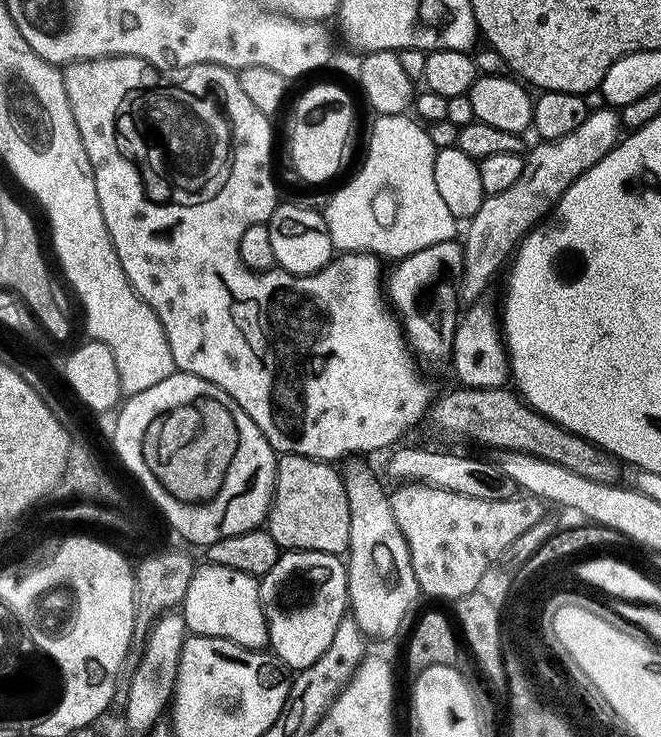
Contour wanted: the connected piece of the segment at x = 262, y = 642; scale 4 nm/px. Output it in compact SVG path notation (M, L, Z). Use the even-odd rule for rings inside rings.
M201 563L196 573L190 578L190 590L186 590L182 605L184 625L189 633L197 636L209 636L210 638L226 638L230 642L238 642L238 646L246 646L257 650L269 647L268 623L260 597L259 579L250 574L242 574L242 570L230 570L230 566L218 566L217 564Z

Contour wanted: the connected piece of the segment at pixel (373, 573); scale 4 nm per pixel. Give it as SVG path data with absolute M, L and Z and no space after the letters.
M348 458L343 461L342 475L344 478L344 489L346 490L346 498L350 506L350 542L348 543L348 551L346 553L346 567L348 569L348 603L350 605L350 615L356 619L360 629L364 631L365 637L372 638L377 636L378 639L384 640L387 636L392 636L404 624L404 619L408 616L408 611L416 604L416 599L421 599L422 593L418 586L418 578L414 574L414 566L412 565L412 558L410 556L410 546L406 542L406 538L402 534L402 530L398 526L398 522L394 518L392 510L392 502L389 493L384 493L384 488L380 485L378 477L372 473L372 468L367 464L367 459L364 458Z

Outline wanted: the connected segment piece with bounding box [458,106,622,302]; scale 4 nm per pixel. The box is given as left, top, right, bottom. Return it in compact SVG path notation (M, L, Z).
M608 106L589 111L582 126L557 140L537 143L537 148L532 153L529 151L524 173L514 186L510 186L510 190L502 190L493 196L485 195L482 206L478 206L471 220L467 221L468 233L464 238L462 236L464 265L458 276L458 292L464 300L472 302L479 297L476 295L491 282L492 275L509 263L522 233L543 221L540 219L547 214L548 207L551 204L553 207L583 172L590 170L607 152L612 151L621 136L619 111Z

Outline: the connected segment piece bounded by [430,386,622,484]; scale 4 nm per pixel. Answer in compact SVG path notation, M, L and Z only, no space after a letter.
M456 386L453 392L446 393L439 400L440 397L431 405L430 420L432 416L433 426L452 440L469 440L472 444L496 448L500 452L521 452L534 458L546 458L546 462L566 466L566 470L574 470L574 474L590 478L590 482L614 484L621 479L622 468L615 456L587 440L585 436L579 436L556 424L549 416L535 412L511 387Z

